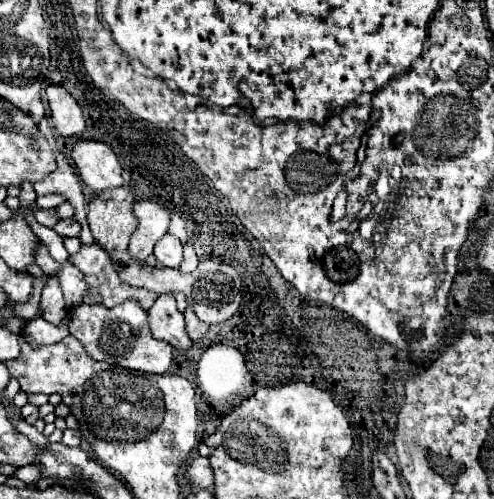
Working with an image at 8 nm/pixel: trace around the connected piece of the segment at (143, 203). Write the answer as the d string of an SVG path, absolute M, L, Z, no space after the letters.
M139 200L135 202L133 210L139 226L129 242L129 256L145 260L149 254L153 254L155 244L167 234L171 212L157 200Z

